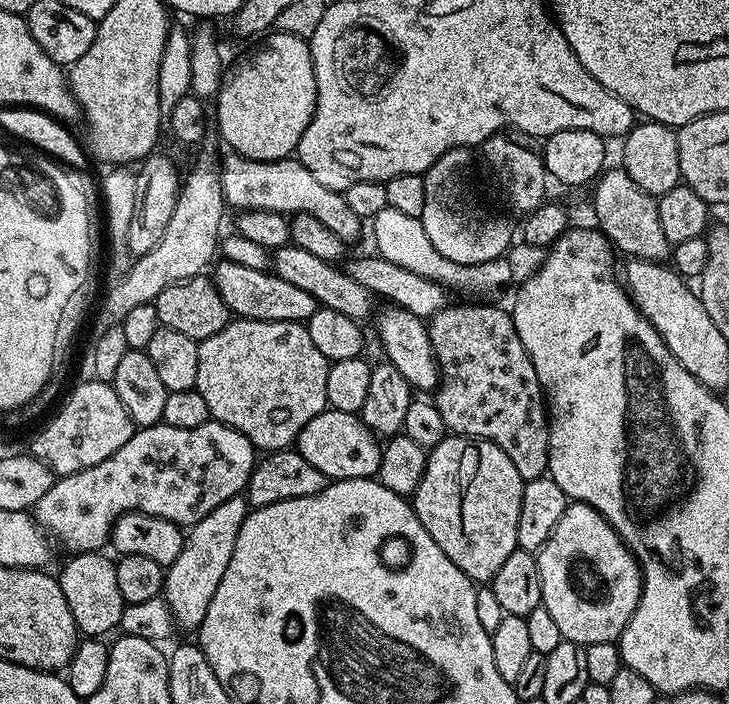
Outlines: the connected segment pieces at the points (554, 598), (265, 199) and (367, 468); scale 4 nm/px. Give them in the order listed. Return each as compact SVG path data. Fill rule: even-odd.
M569 503L562 518L558 518L558 526L554 526L550 538L541 546L536 561L542 582L542 607L550 610L567 643L587 646L594 642L619 641L626 622L630 622L638 606L644 580L640 577L640 563L598 510L588 504Z
M228 154L228 157L223 157L220 177L222 178L224 203L229 209L236 208L235 210L245 212L264 210L283 214L305 212L310 214L310 218L318 218L318 222L322 222L322 226L334 230L334 234L338 234L340 240L351 242L351 240L356 240L360 236L362 221L358 214L354 214L354 210L350 210L350 206L346 206L344 195L322 186L322 182L318 182L318 178L314 178L314 174L310 174L310 170L306 170L306 166L302 166L300 161L295 158L286 160L246 160L242 156Z
M328 408L310 418L310 422L302 426L294 448L302 454L302 458L306 458L306 462L310 462L310 466L322 470L329 481L367 480L380 471L381 441L354 412Z

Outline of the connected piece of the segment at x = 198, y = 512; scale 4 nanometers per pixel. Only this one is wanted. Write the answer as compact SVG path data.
M211 418L202 426L194 426L194 430L178 430L163 422L137 427L130 442L114 450L106 462L55 480L43 498L38 498L34 519L53 541L56 539L65 548L65 553L98 552L109 543L114 521L126 512L150 514L181 526L198 523L214 506L222 506L222 502L247 489L257 463L257 449L242 433Z

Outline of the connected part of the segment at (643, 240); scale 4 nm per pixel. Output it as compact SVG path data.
M609 167L599 177L595 185L596 193L592 196L592 212L596 215L595 223L599 231L604 233L604 237L612 243L617 253L625 252L625 257L657 262L667 261L672 255L673 245L668 243L666 234L662 234L662 222L658 222L656 200L650 194L646 194L646 190L642 190L642 186L638 186L638 182L634 182L634 178L630 178L630 174L626 174L623 167L611 168Z

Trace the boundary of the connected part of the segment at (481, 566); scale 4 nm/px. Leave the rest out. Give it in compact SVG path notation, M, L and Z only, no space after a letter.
M449 434L428 452L426 470L422 482L418 482L410 497L412 509L416 511L418 522L426 526L426 534L438 542L442 554L462 570L473 582L491 582L494 574L510 554L515 552L518 538L518 518L522 514L522 494L526 481L518 474L518 469L498 446L488 440L476 440L473 436Z

